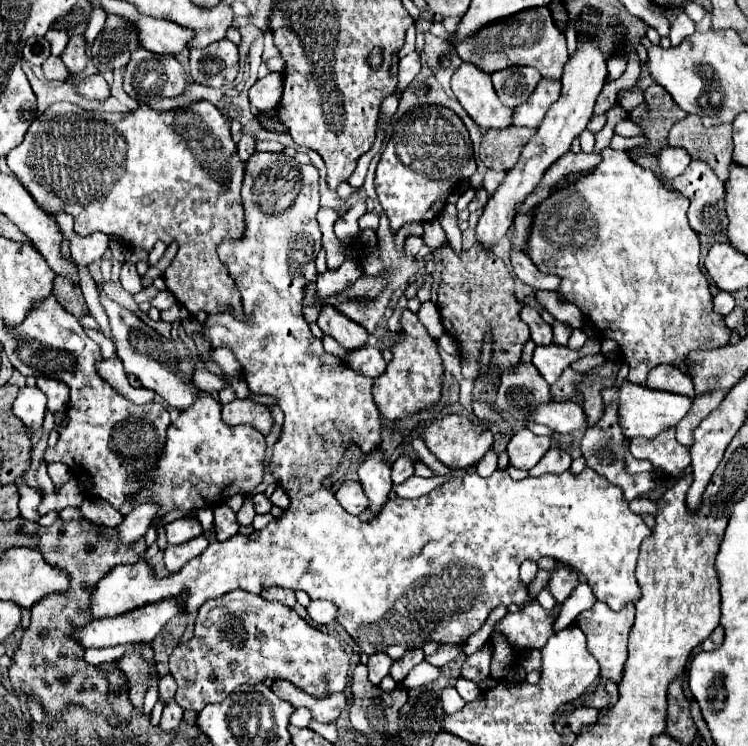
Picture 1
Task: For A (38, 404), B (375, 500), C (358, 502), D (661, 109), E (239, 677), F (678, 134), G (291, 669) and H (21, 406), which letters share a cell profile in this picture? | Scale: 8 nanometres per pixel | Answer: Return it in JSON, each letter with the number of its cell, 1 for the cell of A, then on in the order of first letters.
{"A":1,"B":2,"C":3,"D":4,"E":5,"F":6,"G":5,"H":1}

